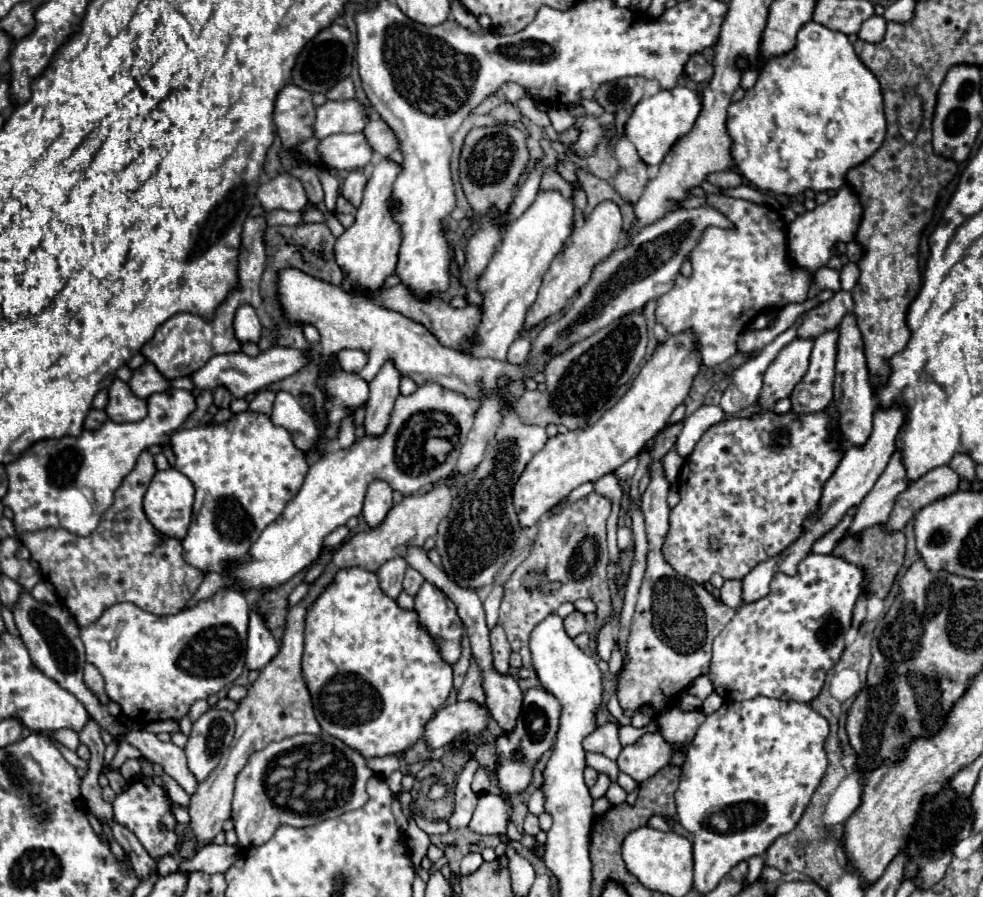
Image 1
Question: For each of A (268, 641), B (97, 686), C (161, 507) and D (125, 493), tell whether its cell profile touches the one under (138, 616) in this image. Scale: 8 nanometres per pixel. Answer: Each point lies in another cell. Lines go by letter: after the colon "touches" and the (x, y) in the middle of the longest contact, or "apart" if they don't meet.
A: touches (246, 641)
B: touches (103, 679)
C: apart
D: touches (137, 607)

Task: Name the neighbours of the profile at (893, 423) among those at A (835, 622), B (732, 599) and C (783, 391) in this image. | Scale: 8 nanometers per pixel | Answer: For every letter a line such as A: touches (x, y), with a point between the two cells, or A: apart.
A: touches (774, 577)
B: touches (741, 592)
C: apart

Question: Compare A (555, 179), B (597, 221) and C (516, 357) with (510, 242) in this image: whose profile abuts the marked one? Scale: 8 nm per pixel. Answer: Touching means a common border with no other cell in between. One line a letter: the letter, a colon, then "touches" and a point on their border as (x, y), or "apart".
A: touches (558, 189)
B: touches (543, 276)
C: touches (510, 345)

